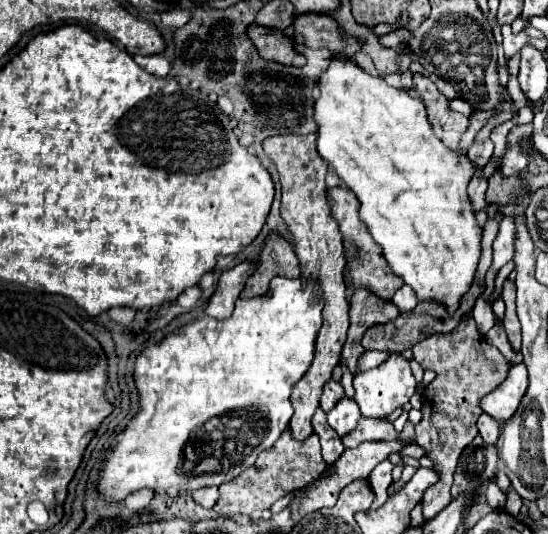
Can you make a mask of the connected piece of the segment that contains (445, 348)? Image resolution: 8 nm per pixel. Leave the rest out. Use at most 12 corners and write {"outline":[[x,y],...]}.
{"outline":[[475,320],[413,346],[437,372],[417,444],[439,470],[423,518],[451,502],[457,460],[477,436],[479,402],[511,362]]}

